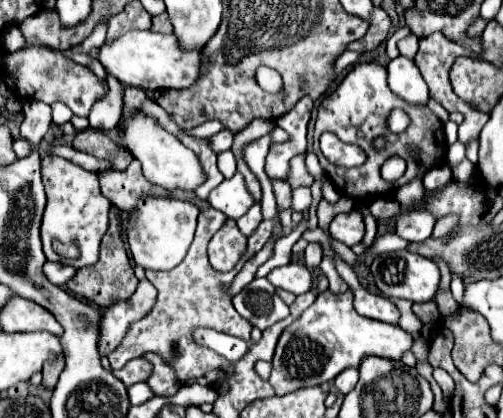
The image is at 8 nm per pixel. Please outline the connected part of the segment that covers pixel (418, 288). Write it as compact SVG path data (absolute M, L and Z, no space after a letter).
M409 250L399 252L387 252L375 256L371 264L371 274L375 280L375 286L389 298L405 298L411 302L429 302L433 300L437 286L439 286L439 268L433 260L423 258L419 254L413 254Z

